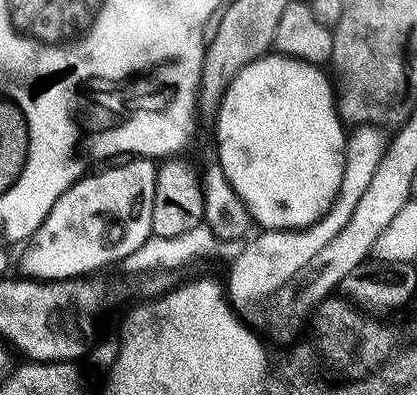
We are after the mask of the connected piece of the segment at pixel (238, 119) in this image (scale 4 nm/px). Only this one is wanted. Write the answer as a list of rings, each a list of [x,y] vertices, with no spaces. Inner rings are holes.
[[[267,54],[254,60],[232,78],[218,103],[216,119],[217,167],[222,169],[226,181],[259,229],[307,228],[330,209],[340,188],[347,133],[338,118],[331,77],[319,65],[305,64],[303,60],[281,54]]]

